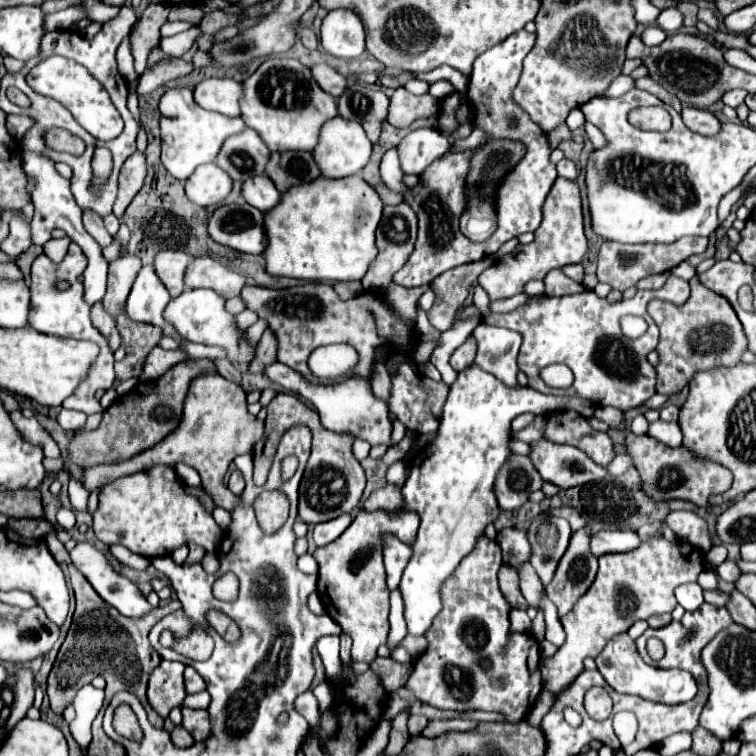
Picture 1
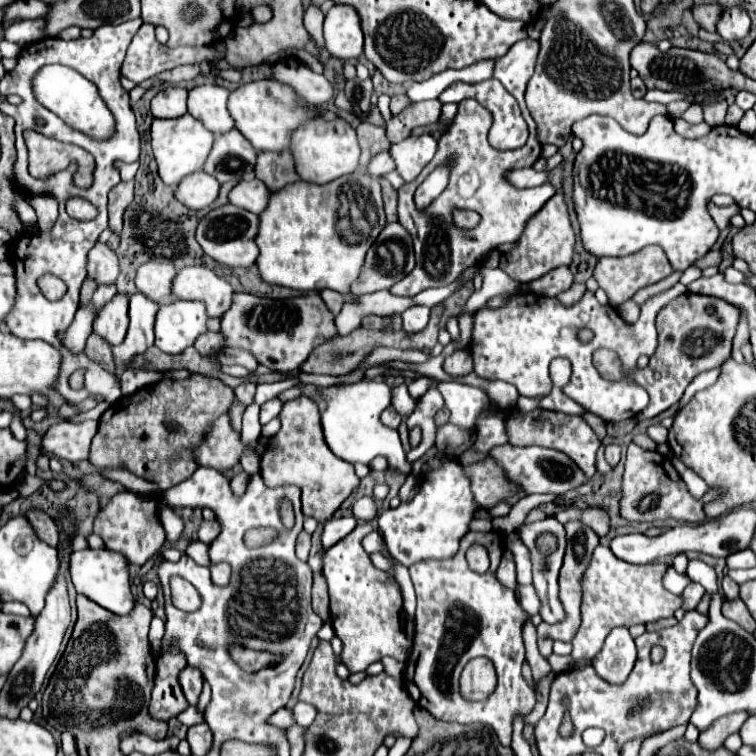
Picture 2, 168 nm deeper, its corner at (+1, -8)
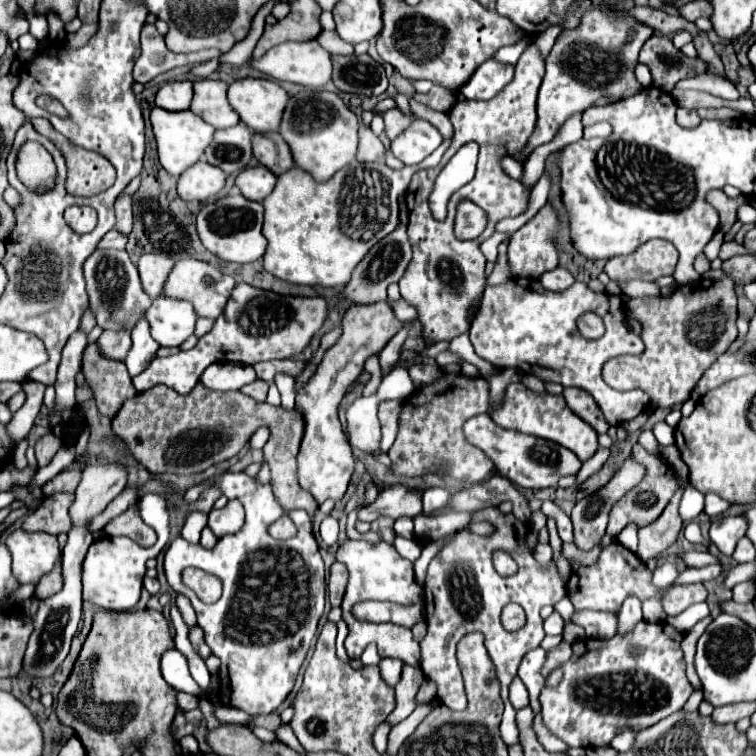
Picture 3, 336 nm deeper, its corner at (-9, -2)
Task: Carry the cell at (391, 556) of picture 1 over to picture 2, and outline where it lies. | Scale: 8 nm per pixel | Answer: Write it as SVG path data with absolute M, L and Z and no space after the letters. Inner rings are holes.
M370 532L364 540L362 540L362 546L364 546L364 550L368 552L368 554L374 554L374 552L380 552L380 554L384 554L384 552L388 552L388 546L386 546L386 542L384 542L384 538L382 538L382 534L380 532Z

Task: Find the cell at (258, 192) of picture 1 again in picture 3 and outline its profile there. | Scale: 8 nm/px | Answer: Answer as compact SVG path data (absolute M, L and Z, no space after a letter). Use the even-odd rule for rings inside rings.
M254 166L246 168L236 176L236 186L242 192L242 196L262 202L274 188L276 176L266 166Z

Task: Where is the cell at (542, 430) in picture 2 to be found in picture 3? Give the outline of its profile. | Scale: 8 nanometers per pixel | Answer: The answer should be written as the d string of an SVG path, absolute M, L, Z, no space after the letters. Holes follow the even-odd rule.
M514 382L506 388L504 398L494 410L490 412L490 418L500 424L502 428L512 428L524 434L532 434L538 438L552 440L568 450L572 450L582 462L586 462L596 450L598 450L598 434L590 424L586 424L582 418L578 418L566 404L564 396L554 396L554 394L542 394L538 396L530 388L526 388L522 382Z

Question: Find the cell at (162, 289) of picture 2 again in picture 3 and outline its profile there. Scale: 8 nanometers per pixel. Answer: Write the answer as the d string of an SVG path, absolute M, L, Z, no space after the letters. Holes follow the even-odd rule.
M148 252L140 256L136 266L140 272L142 290L150 298L158 298L162 294L162 284L166 282L166 276L174 266L174 258L164 252Z

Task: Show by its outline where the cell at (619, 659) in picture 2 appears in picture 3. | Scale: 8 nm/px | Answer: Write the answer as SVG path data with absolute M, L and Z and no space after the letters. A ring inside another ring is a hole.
M632 594L624 600L624 604L618 612L618 632L630 632L634 628L634 624L638 624L640 620L642 620L640 600Z

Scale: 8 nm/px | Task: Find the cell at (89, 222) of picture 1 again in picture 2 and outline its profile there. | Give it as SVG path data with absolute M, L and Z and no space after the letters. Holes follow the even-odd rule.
M96 242L88 254L88 276L98 284L112 284L118 276L118 258L106 244Z

